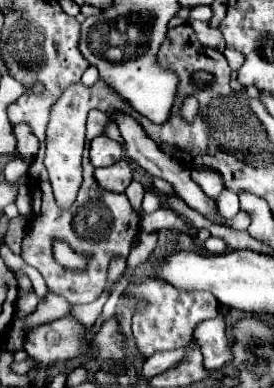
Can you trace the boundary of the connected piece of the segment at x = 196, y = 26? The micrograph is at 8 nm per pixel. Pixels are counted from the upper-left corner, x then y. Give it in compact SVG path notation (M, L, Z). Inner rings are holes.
M181 19L181 23L189 23L199 39L201 45L205 47L215 47L217 51L223 51L225 49L225 43L223 43L223 35L217 27L209 27L209 21L191 21L191 19Z

